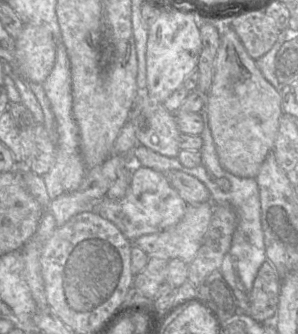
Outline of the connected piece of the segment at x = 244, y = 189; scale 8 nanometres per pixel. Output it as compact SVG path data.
M223 167L225 175L222 178L229 180L230 190L223 192L216 180L209 178L206 172L206 181L204 183L211 194L211 202L214 205L230 205L235 209L238 215L238 225L232 239L232 246L229 253L225 257L220 270L231 286L238 301L240 311L247 313L250 305L250 293L254 287L254 281L257 277L259 269L267 260L265 237L262 225L262 207L260 200L260 190L256 178L246 178L241 176L233 176L229 174Z

